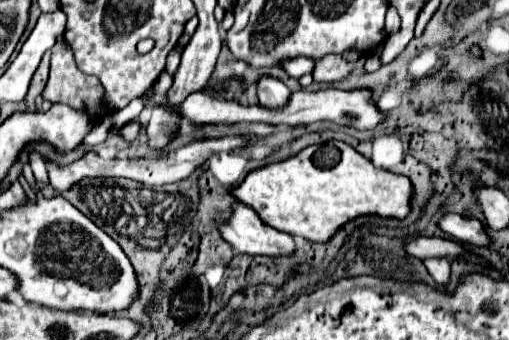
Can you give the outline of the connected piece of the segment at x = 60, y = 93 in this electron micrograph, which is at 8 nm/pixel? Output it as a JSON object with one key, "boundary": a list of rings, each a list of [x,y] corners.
{"boundary":[[[60,42],[60,44],[54,44],[52,46],[52,62],[50,62],[50,78],[48,78],[48,84],[42,92],[42,98],[44,100],[50,100],[52,104],[60,102],[60,104],[66,104],[70,108],[76,108],[80,112],[84,112],[90,122],[100,122],[102,118],[110,116],[110,108],[108,108],[108,102],[106,102],[106,94],[104,94],[104,86],[100,84],[100,80],[96,76],[88,76],[88,74],[82,74],[76,66],[74,66],[74,56],[72,56],[72,50],[66,42]]]}

